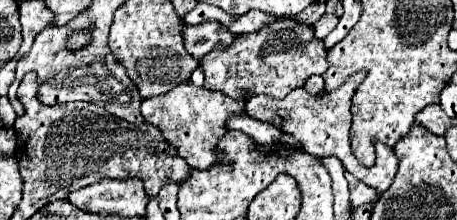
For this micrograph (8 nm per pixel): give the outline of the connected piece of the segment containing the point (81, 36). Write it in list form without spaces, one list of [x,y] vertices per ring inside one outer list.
[[[92,27],[82,29],[82,31],[76,31],[74,35],[70,35],[70,37],[68,37],[68,43],[66,43],[66,49],[78,51],[78,49],[86,47],[86,45],[90,43],[90,31],[92,31]]]

